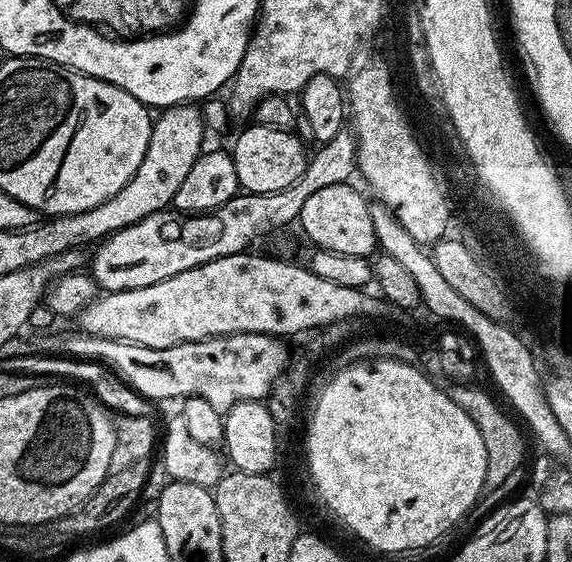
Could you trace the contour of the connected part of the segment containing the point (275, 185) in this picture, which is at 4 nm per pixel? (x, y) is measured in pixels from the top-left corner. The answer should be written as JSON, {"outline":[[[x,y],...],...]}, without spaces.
{"outline":[[[258,122],[252,123],[252,128],[247,128],[235,140],[235,148],[230,149],[233,162],[237,166],[237,178],[240,189],[244,193],[256,192],[257,194],[269,194],[270,192],[280,192],[285,190],[285,186],[293,186],[297,178],[307,168],[309,163],[308,145],[295,134],[294,131],[286,128],[270,128]]]}

